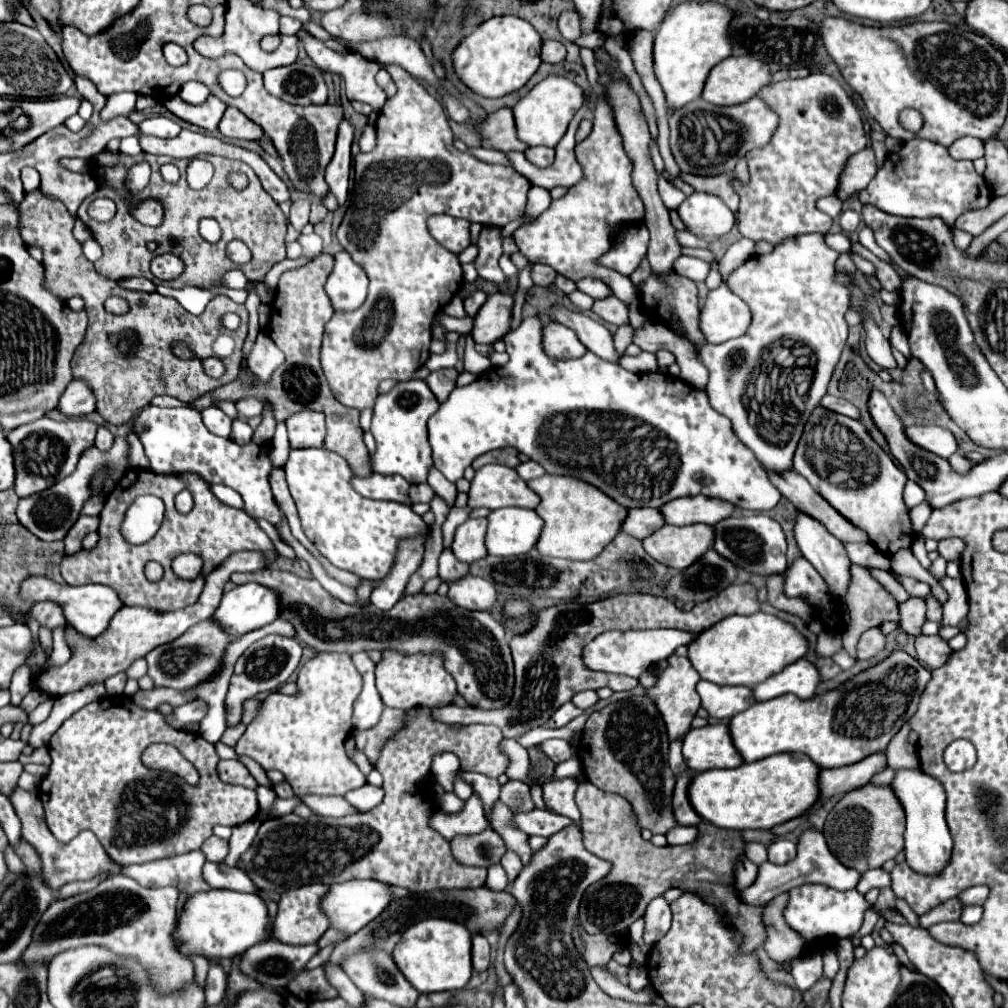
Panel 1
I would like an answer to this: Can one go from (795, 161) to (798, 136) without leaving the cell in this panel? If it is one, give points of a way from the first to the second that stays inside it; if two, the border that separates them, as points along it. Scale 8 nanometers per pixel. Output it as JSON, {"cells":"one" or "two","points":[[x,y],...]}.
{"cells":"one","points":[[790,148]]}

